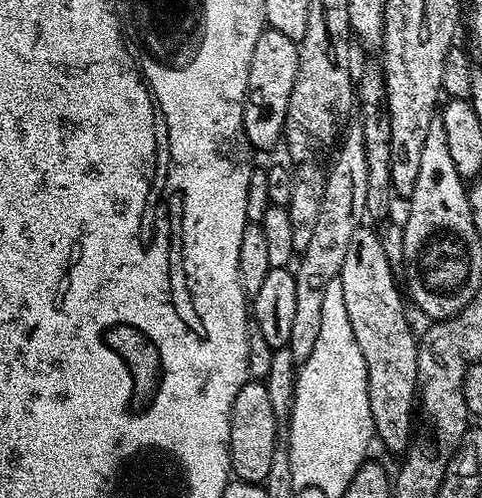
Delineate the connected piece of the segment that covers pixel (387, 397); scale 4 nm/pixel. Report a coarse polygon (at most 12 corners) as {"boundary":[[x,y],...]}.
{"boundary":[[375,230],[340,280],[368,371],[374,432],[410,448],[418,337]]}

